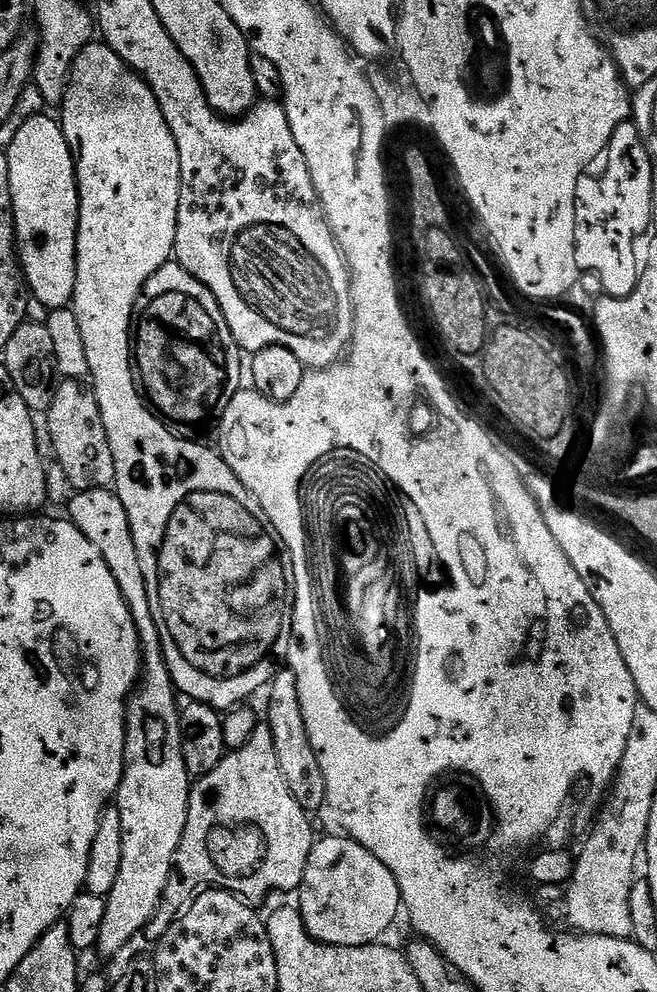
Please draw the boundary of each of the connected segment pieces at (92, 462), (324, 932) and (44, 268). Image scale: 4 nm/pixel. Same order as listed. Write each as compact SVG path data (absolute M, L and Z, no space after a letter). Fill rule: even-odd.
M64 382L61 388L59 385L55 389L50 406L48 432L52 435L52 448L60 459L60 468L65 478L73 484L73 489L111 489L116 479L116 467L95 395L83 383Z
M325 835L323 839L313 843L298 889L298 907L304 919L304 927L313 940L321 944L332 944L336 948L363 948L377 943L383 937L380 935L395 922L396 911L399 913L402 908L400 888L392 877L392 871L358 841L330 835Z
M48 114L32 116L20 125L7 148L12 217L16 219L16 251L31 295L49 310L71 305L76 285L76 227L80 224L80 198L77 194L76 163L64 137L64 129Z

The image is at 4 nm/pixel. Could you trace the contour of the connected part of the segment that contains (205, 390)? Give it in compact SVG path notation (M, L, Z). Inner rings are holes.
M169 262L162 265L160 269L155 274L155 279L159 281L161 278L168 278L174 282L174 292L170 291L170 294L164 293L164 298L158 298L153 295L151 298L145 299L143 301L142 307L139 309L138 315L134 320L134 368L138 373L138 387L147 403L150 405L153 412L168 425L169 428L175 430L177 433L184 434L192 431L204 432L208 428L208 424L215 425L217 423L218 417L224 416L226 410L230 406L230 402L236 396L237 392L241 391L242 384L240 384L240 356L242 357L241 349L236 347L235 340L232 339L230 334L230 326L226 322L226 318L222 314L222 310L218 306L218 302L214 298L214 294L208 292L206 286L202 286L202 282L195 280L188 271L181 264L175 262ZM176 292L182 292L182 294L188 294L194 298L194 306L186 306L188 302L182 302L184 306L164 306L162 308L162 302L168 300L167 296L170 296L170 300L186 300L184 296L174 296Z

